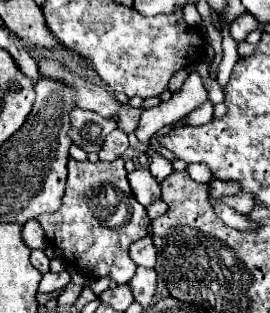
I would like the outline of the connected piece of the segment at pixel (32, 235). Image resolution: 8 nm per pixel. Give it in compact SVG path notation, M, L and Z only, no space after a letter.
M28 220L24 224L24 230L22 230L22 236L24 236L24 242L30 246L30 248L42 248L46 250L48 246L48 240L46 240L46 234L40 226L38 220Z

